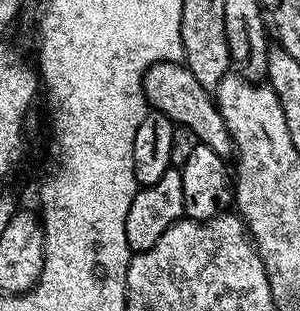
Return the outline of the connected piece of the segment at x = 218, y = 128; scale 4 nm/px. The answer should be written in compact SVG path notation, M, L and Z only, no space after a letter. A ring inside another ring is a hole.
M157 61L145 73L145 100L156 112L167 115L172 119L174 126L184 127L195 131L198 142L207 147L211 147L215 151L215 155L226 159L234 156L233 140L227 131L227 123L223 123L223 115L217 110L217 103L214 94L210 90L205 89L199 79L195 79L195 75L191 75L191 71L185 68L184 64L176 61Z

